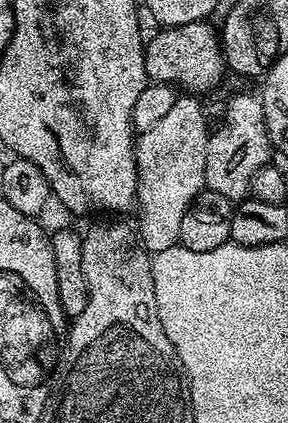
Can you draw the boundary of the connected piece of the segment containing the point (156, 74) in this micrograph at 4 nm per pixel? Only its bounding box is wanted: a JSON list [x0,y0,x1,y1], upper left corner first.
[145,20,227,94]

